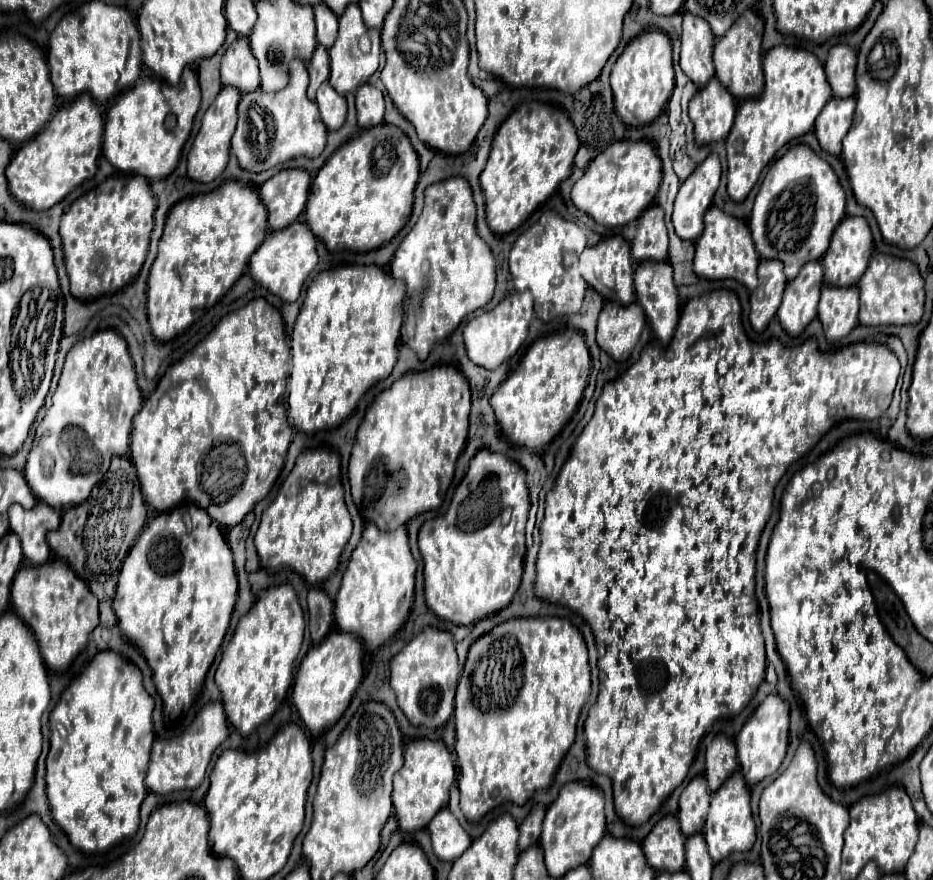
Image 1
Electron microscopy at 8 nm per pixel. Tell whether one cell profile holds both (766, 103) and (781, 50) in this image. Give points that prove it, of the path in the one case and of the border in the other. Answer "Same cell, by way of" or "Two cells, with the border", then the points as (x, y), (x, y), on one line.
Same cell, by way of (769, 83)

